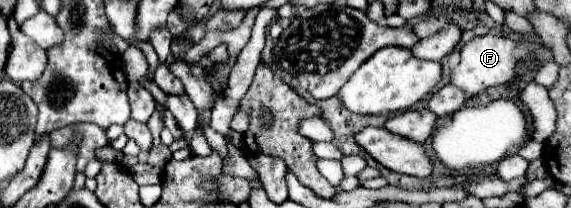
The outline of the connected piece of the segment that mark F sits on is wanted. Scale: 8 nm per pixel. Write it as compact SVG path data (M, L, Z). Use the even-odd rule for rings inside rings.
M484 35L484 37L476 37L476 39L468 41L460 51L460 55L462 55L460 63L450 69L450 83L468 95L476 95L488 87L512 81L516 75L514 57L512 57L514 47L516 47L516 43L512 39L498 37L498 35Z

